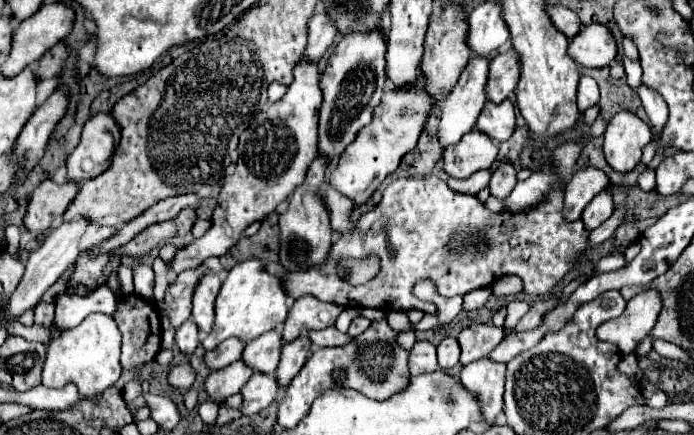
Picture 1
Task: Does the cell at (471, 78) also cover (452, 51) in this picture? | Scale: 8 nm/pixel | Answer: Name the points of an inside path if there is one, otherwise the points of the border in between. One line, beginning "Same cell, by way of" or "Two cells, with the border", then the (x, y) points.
Two cells, with the border (440, 103), (446, 100), (446, 97), (449, 97), (450, 93), (453, 92), (464, 67), (466, 67), (471, 57)

